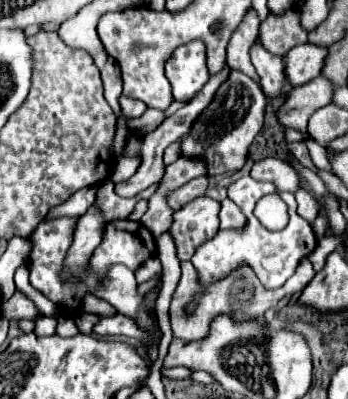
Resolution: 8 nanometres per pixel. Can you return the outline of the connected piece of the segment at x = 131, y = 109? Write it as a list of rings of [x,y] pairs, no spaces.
[[[121,95],[120,109],[122,109],[122,117],[136,119],[136,117],[140,117],[146,111],[147,107],[142,101],[136,101],[136,99]]]

